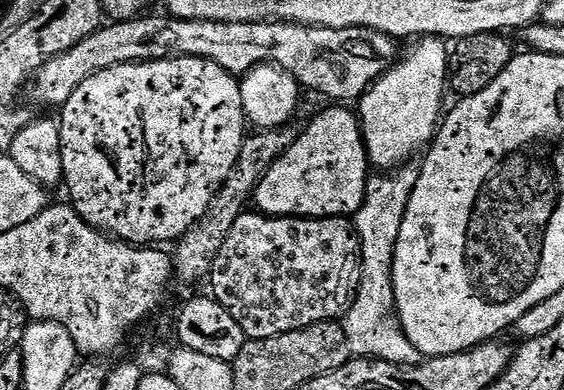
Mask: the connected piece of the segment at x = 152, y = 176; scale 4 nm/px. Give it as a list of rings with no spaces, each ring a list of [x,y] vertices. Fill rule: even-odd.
[[[198,59],[155,60],[149,64],[127,64],[126,66],[114,66],[110,70],[102,70],[102,74],[94,74],[94,78],[86,78],[86,82],[82,82],[78,90],[74,90],[70,102],[66,102],[59,113],[58,123],[60,125],[62,170],[64,171],[62,184],[63,187],[68,187],[69,198],[67,199],[70,201],[70,207],[89,227],[131,246],[164,246],[160,244],[168,243],[171,245],[187,234],[199,222],[202,214],[206,214],[222,182],[230,178],[230,170],[234,170],[234,162],[238,162],[238,150],[242,150],[242,142],[246,135],[242,94],[237,79],[229,76],[228,72],[209,60]],[[144,200],[149,200],[152,204],[172,204],[172,209],[160,216],[158,209],[144,208]]]

